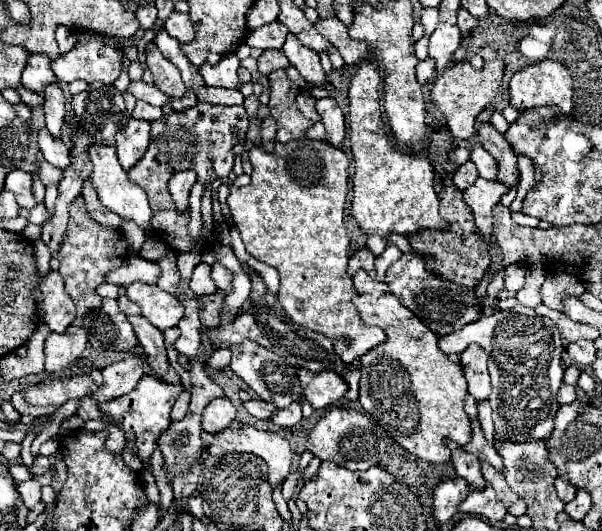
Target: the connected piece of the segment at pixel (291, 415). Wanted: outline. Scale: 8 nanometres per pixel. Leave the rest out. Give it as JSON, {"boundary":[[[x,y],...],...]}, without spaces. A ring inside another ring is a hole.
{"boundary":[[[295,402],[295,404],[291,404],[291,406],[285,408],[285,410],[273,412],[273,416],[271,416],[269,420],[273,420],[273,424],[277,424],[277,426],[281,426],[281,428],[287,428],[287,426],[295,426],[301,418],[303,418],[303,416],[301,416],[301,406]]]}

